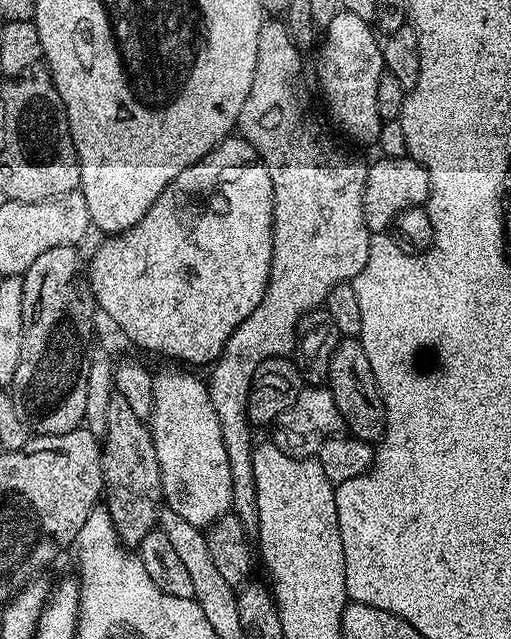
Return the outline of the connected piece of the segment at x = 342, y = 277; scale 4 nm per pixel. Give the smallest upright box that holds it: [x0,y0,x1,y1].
[207,17,372,528]

